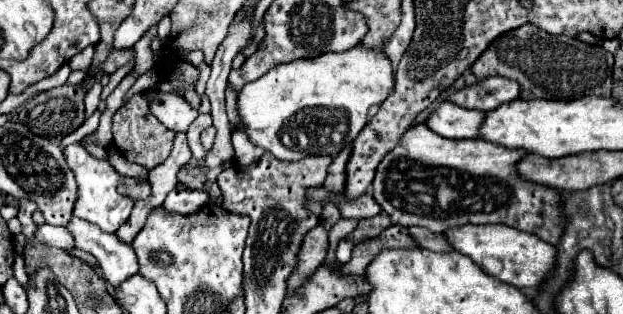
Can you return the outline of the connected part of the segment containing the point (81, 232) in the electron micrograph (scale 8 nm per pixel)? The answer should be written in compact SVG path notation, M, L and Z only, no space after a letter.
M73 218L67 224L67 230L71 232L76 248L91 252L99 260L105 280L113 286L119 286L123 280L139 272L133 246L121 242L115 234L101 232L101 228L81 218Z

